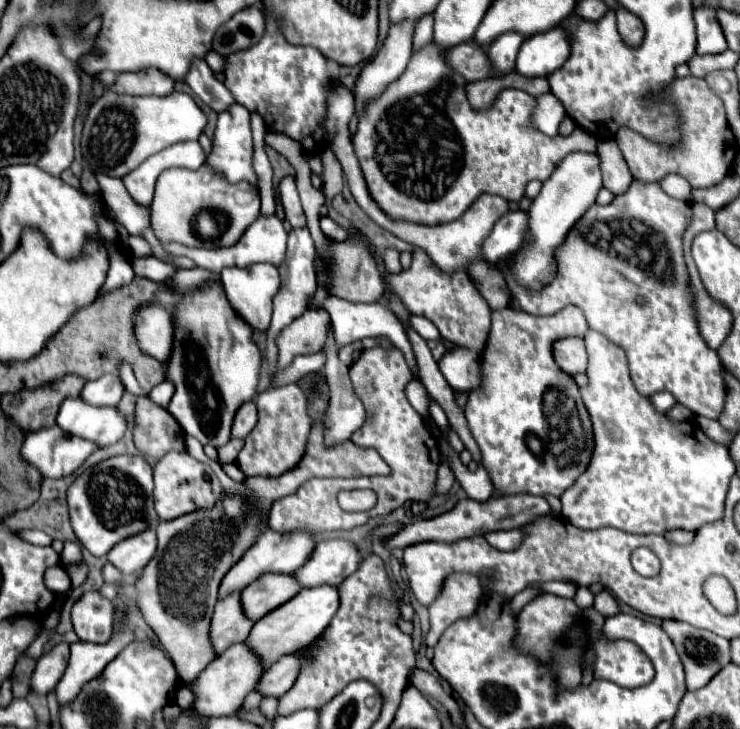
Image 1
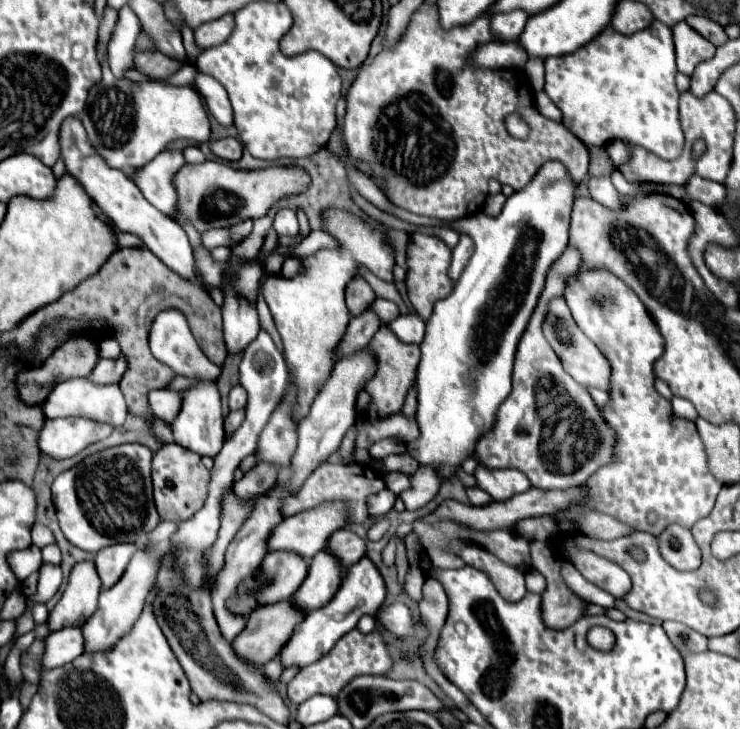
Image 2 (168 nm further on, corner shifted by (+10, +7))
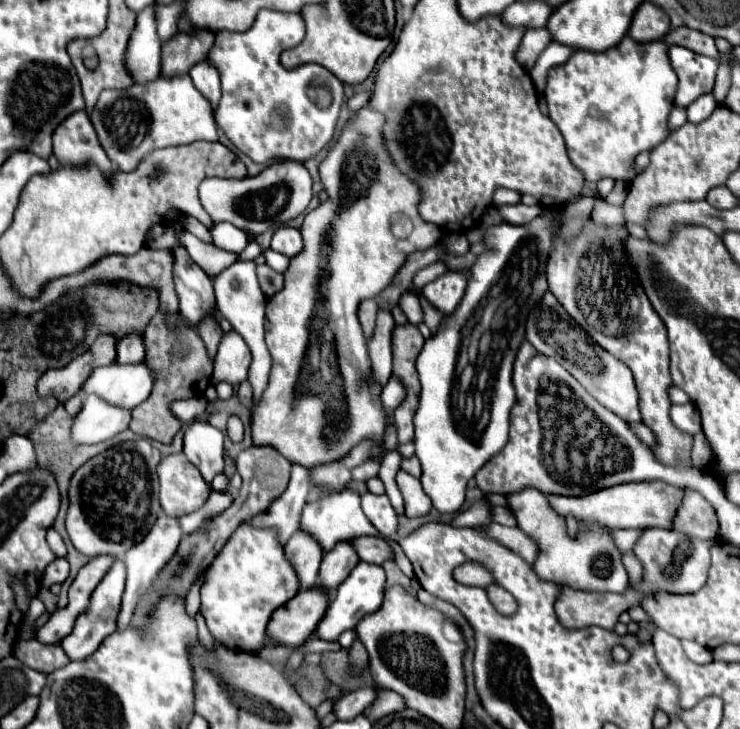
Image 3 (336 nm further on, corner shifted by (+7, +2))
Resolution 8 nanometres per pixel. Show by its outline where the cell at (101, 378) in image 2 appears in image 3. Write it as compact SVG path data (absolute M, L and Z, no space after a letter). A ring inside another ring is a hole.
M127 334L127 338L121 338L117 342L117 362L129 364L129 362L141 362L141 360L145 360L143 334Z

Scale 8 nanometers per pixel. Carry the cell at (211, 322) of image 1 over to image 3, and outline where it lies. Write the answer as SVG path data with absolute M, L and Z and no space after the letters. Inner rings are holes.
M193 422L185 430L183 452L187 460L199 468L207 484L225 468L223 434L209 422Z

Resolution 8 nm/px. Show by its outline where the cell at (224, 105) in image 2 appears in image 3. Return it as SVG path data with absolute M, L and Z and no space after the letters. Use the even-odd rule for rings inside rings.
M201 60L197 62L191 70L189 76L195 84L195 88L211 102L211 106L215 108L219 98L221 98L221 84L219 84L219 70L215 66L211 66L209 60Z

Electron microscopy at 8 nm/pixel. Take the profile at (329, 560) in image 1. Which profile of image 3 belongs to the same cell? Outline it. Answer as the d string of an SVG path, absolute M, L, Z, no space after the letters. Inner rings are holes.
M367 536L367 538L355 538L353 546L359 554L361 560L365 562L373 562L373 564L383 564L387 560L395 558L395 552L391 548L391 544L381 538L381 536Z

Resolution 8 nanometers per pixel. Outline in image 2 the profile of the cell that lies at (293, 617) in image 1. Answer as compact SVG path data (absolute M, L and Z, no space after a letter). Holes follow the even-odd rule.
M326 551L316 553L310 563L308 577L304 579L304 585L294 593L292 603L304 613L308 609L322 609L324 603L334 599L334 593L338 593L340 583L340 563Z

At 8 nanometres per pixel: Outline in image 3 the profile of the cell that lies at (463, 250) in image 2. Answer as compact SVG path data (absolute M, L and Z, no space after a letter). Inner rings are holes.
M447 272L443 276L439 276L437 280L429 282L421 294L423 298L433 306L437 308L441 314L453 314L455 308L459 306L463 294L465 294L465 286L467 286L467 280L463 274L459 272Z

